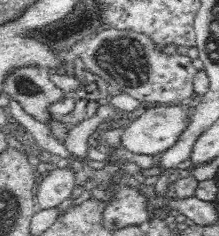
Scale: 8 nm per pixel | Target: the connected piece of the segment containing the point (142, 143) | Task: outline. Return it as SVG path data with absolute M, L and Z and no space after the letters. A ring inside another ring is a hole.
M179 103L148 109L122 130L120 146L134 154L154 156L168 150L188 123L189 109Z

